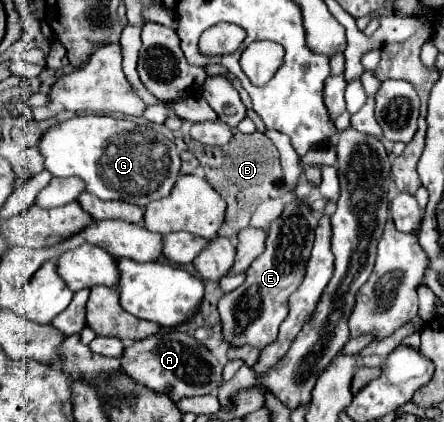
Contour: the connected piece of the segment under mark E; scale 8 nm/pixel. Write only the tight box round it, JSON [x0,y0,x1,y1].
[218,199,314,349]

